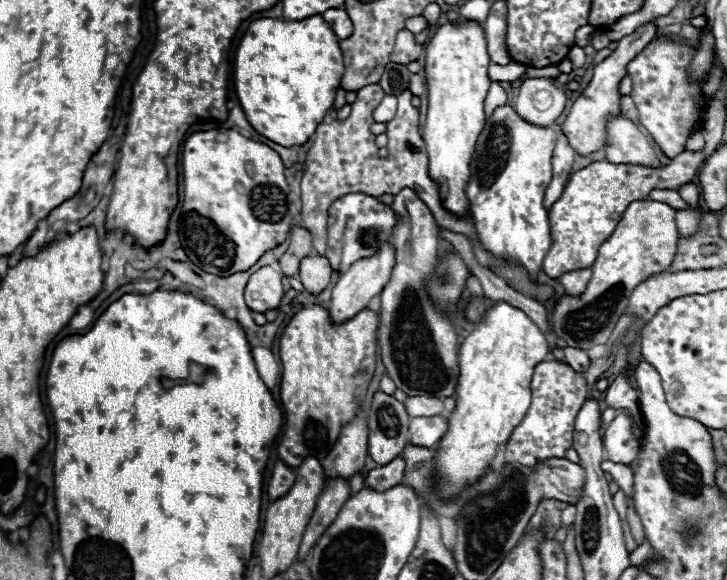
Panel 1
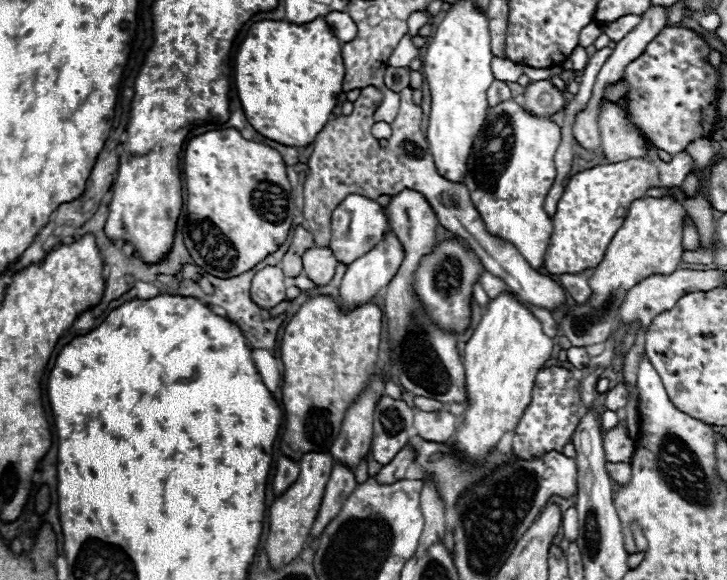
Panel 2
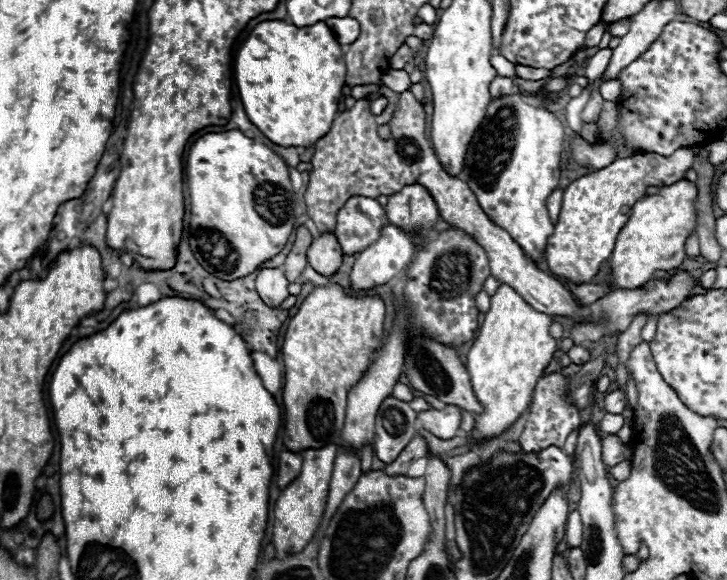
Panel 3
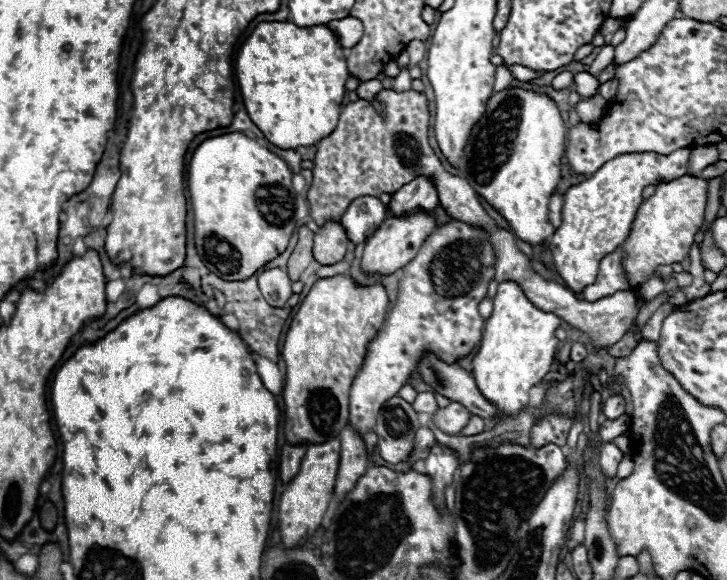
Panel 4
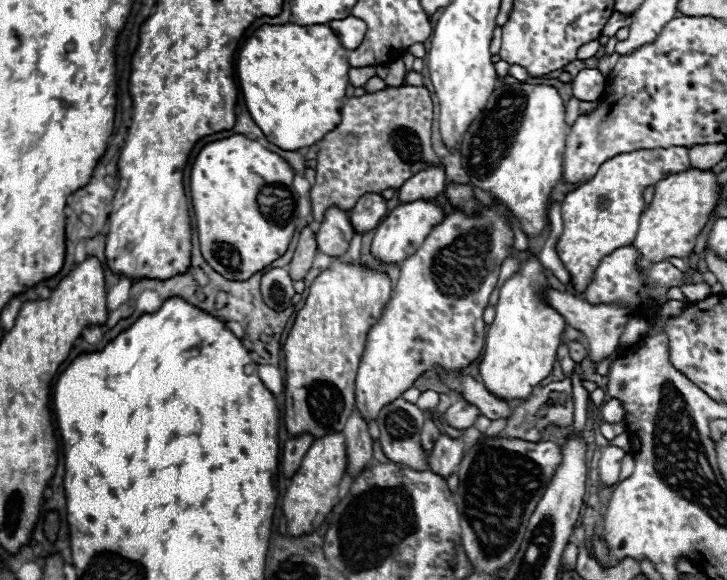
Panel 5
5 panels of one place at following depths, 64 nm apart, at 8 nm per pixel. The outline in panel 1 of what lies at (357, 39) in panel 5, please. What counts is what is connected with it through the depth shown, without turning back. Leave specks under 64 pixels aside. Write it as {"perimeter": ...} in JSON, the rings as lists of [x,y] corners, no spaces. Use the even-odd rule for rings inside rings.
{"perimeter":[[[330,8],[330,10],[326,10],[324,14],[322,14],[322,18],[328,22],[328,26],[334,30],[334,34],[340,38],[340,40],[344,40],[344,38],[348,38],[350,34],[352,34],[352,20],[348,18],[348,14],[346,14],[346,10],[342,10],[342,8]]]}

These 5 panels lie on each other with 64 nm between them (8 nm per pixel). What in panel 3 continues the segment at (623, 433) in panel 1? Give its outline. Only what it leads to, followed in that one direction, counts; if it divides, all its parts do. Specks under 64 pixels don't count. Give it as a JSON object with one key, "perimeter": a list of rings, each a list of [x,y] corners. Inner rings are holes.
{"perimeter":[[[616,434],[604,436],[602,438],[602,458],[604,458],[604,464],[606,466],[614,466],[614,464],[626,460],[624,446],[630,446],[630,444],[624,444]]]}

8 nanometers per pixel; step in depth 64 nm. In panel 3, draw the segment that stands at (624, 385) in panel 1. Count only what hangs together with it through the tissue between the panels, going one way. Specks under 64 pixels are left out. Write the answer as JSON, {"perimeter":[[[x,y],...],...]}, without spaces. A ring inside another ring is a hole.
{"perimeter":[[[614,390],[614,392],[610,392],[608,396],[606,396],[606,400],[604,400],[606,404],[604,404],[604,408],[606,408],[606,412],[612,412],[612,414],[622,414],[624,412],[624,408],[626,408],[626,396],[624,396],[624,392],[622,390]]]}

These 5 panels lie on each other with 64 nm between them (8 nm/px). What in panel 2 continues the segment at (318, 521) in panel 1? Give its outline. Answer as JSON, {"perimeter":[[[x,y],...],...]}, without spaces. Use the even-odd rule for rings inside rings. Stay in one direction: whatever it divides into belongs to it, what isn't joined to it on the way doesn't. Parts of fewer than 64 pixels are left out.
{"perimeter":[[[336,464],[332,474],[330,474],[330,480],[326,484],[326,490],[324,490],[316,520],[314,520],[314,524],[310,528],[310,538],[318,538],[324,532],[328,522],[332,518],[336,518],[336,514],[340,512],[344,500],[348,498],[348,494],[352,494],[354,488],[356,488],[354,470],[350,470],[350,468],[342,466],[342,464]]]}

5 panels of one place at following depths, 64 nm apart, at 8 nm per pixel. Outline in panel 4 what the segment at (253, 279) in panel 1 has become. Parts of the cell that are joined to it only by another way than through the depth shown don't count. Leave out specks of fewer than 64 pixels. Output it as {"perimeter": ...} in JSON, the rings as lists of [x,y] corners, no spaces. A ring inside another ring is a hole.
{"perimeter":[[[272,268],[258,274],[260,292],[270,306],[286,306],[286,300],[292,296],[290,284],[292,282],[282,268]]]}

